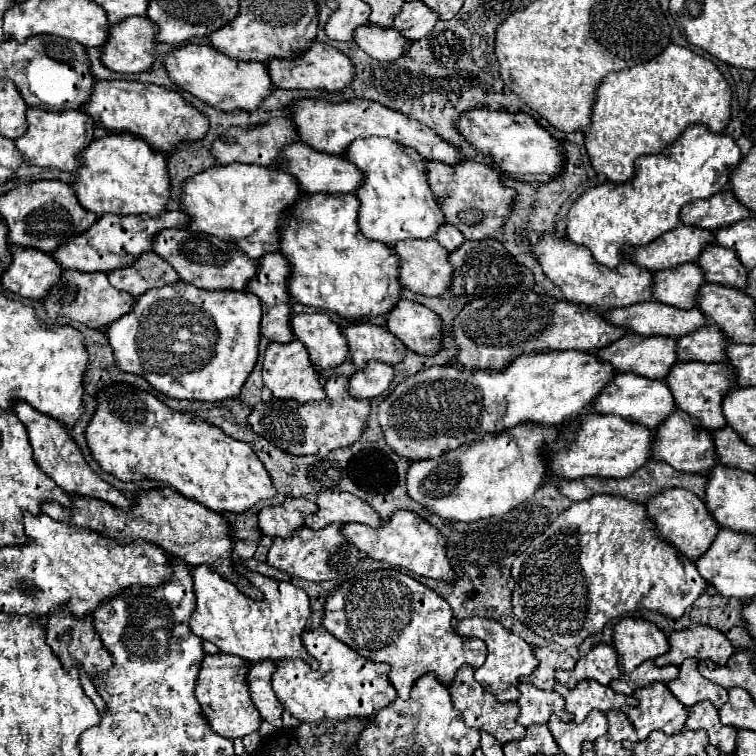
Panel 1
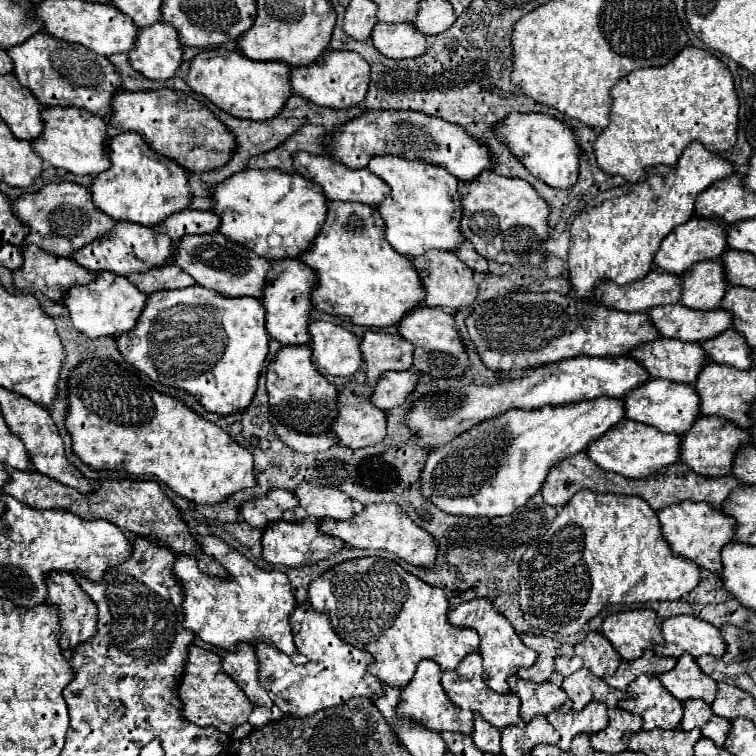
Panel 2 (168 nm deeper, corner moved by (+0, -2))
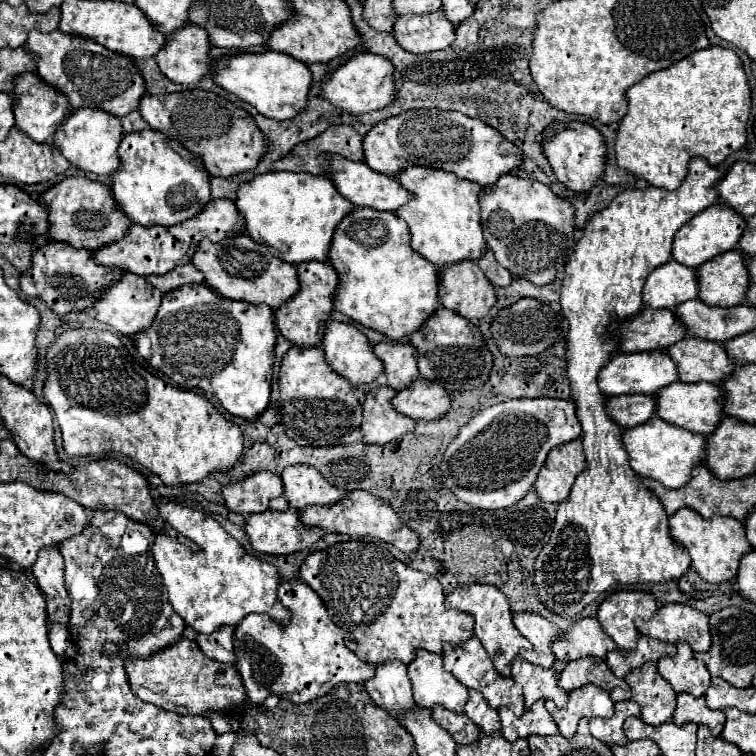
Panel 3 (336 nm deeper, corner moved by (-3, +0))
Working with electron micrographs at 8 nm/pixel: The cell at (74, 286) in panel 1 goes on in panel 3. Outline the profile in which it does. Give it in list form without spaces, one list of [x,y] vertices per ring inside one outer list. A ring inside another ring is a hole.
[[[124,273],[120,281],[104,293],[104,299],[100,299],[100,303],[94,305],[94,317],[122,335],[136,335],[152,325],[160,301],[162,301],[160,289],[150,285],[144,277],[138,277],[134,273]]]

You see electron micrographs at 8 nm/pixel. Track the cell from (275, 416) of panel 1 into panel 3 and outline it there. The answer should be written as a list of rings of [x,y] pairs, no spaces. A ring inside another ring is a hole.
[[[376,387],[370,393],[366,393],[364,407],[364,443],[388,443],[394,441],[410,431],[414,431],[416,421],[400,415],[392,407],[392,399],[396,397],[396,391],[390,387]]]

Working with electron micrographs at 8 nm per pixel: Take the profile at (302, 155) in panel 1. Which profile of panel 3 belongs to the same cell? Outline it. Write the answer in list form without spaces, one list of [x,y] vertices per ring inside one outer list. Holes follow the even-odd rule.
[[[344,157],[332,159],[332,181],[336,189],[356,207],[372,207],[378,211],[398,211],[404,203],[412,199],[412,193],[408,193],[394,177],[380,175],[378,171],[372,171],[366,163],[348,161]]]

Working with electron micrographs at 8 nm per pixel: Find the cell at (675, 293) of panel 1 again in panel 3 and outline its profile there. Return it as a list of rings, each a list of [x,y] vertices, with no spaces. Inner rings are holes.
[[[726,251],[698,267],[698,297],[708,305],[742,305],[748,285],[750,277],[742,251]]]

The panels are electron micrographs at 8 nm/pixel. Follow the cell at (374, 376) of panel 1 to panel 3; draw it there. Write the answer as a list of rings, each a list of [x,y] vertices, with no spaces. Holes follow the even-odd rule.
[[[418,379],[412,387],[398,391],[392,399],[392,405],[398,413],[414,419],[414,421],[434,421],[448,415],[452,407],[452,397],[440,383]]]

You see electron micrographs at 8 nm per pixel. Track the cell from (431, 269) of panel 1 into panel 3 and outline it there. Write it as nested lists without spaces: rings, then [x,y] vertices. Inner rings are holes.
[[[456,263],[456,267],[444,269],[440,281],[440,305],[478,323],[488,315],[494,303],[494,285],[486,279],[478,263]]]

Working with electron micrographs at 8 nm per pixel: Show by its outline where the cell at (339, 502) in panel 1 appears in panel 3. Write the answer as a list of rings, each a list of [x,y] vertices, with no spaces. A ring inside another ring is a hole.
[[[290,465],[280,473],[284,493],[270,501],[270,509],[304,509],[306,505],[332,505],[340,499],[340,491],[330,485],[318,469],[308,465]]]

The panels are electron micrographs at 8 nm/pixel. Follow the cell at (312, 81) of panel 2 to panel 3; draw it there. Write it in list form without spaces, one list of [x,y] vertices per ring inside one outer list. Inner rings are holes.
[[[358,51],[354,57],[350,57],[344,65],[340,65],[336,71],[328,73],[328,77],[322,81],[322,97],[340,107],[342,111],[362,115],[368,111],[384,109],[396,99],[396,87],[394,87],[394,65],[382,55],[374,55],[368,51]]]

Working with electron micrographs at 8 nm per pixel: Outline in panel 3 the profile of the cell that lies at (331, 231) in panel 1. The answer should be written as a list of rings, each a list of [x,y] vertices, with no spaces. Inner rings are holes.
[[[356,207],[338,225],[328,261],[340,275],[334,309],[394,341],[410,337],[440,307],[438,269],[412,251],[408,225],[396,213]]]

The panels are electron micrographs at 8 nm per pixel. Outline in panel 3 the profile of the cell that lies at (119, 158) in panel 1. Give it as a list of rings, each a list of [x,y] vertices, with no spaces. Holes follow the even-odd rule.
[[[144,129],[124,135],[118,153],[122,165],[112,175],[112,191],[118,207],[134,223],[172,227],[198,215],[210,201],[210,173],[176,139]]]

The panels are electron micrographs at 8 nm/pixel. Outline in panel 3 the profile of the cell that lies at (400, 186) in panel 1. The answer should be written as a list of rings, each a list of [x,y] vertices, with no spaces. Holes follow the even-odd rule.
[[[408,165],[398,181],[414,193],[414,199],[396,211],[402,217],[412,235],[412,249],[428,259],[436,267],[446,267],[460,261],[478,261],[486,253],[486,241],[480,221],[478,195],[482,187],[478,183],[460,179],[446,171],[436,171],[420,165]]]

